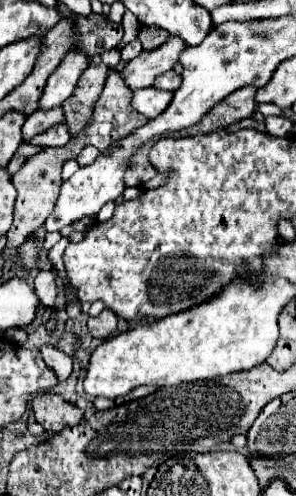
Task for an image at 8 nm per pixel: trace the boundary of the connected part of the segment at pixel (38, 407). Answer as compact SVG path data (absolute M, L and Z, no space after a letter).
M44 393L38 395L32 403L34 407L34 417L36 421L48 431L48 433L58 433L64 427L72 427L78 425L82 421L82 409L78 409L76 405L64 401L60 395L52 395L52 393Z

